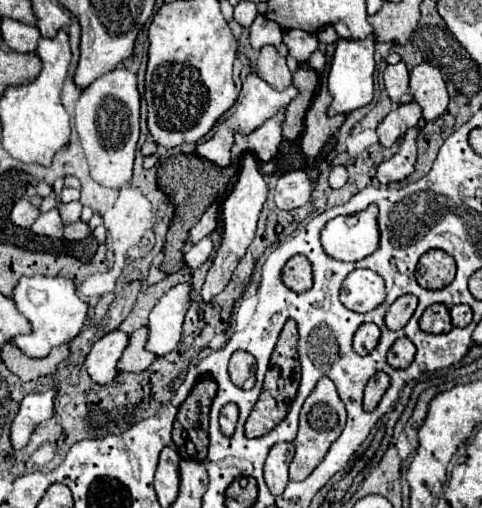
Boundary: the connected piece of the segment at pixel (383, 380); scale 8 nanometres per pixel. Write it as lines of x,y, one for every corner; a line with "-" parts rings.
376,373
364,389
364,411
374,411
382,395
388,391
388,387
390,387
390,377
386,373

